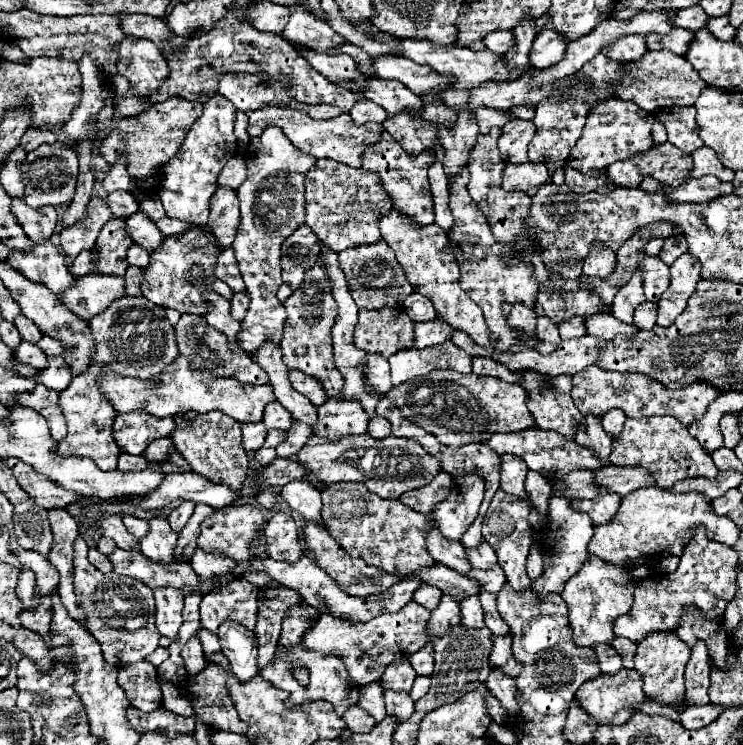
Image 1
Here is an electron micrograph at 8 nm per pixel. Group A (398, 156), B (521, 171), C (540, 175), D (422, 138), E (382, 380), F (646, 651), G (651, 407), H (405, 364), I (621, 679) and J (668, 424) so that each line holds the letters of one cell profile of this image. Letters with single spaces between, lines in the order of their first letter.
A
B C
D
E
F
G
H
I
J

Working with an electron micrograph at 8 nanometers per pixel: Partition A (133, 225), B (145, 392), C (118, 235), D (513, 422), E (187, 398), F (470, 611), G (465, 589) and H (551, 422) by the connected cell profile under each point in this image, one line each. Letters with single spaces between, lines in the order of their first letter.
A
B E
C
D
F
G
H

